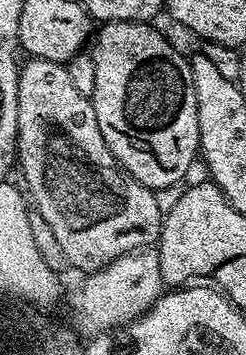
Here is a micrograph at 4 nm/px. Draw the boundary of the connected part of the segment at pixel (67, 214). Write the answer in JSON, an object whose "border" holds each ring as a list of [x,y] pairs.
{"border":[[[30,58],[27,63],[18,75],[16,162],[20,170],[22,166],[25,193],[36,214],[38,209],[43,224],[50,229],[59,252],[81,272],[93,272],[120,256],[153,247],[162,234],[164,217],[163,207],[158,207],[159,195],[137,182],[118,165],[108,144],[104,144],[104,136],[100,136],[93,101],[80,96],[65,65],[43,58]]]}

